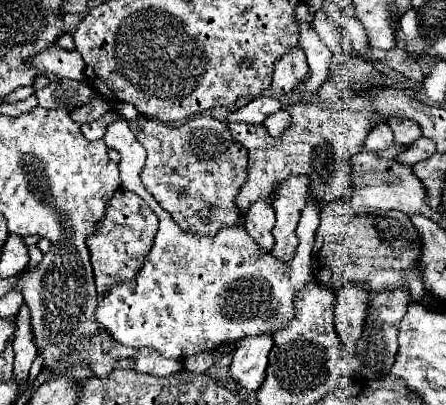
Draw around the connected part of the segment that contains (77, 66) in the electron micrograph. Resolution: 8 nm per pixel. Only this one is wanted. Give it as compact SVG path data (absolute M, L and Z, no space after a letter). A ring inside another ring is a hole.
M52 44L50 50L42 50L34 54L26 66L38 72L56 74L60 78L84 80L84 60L78 50L64 50L58 44Z

